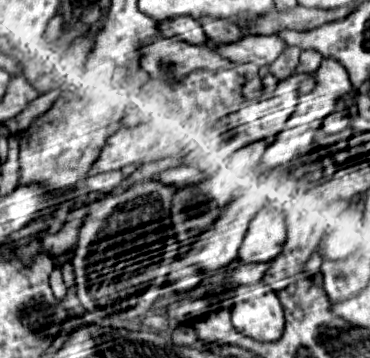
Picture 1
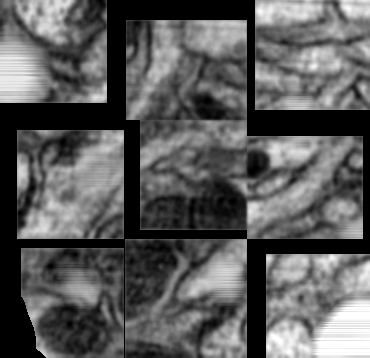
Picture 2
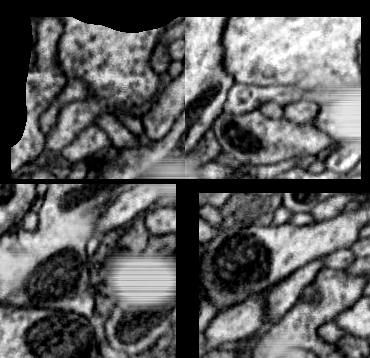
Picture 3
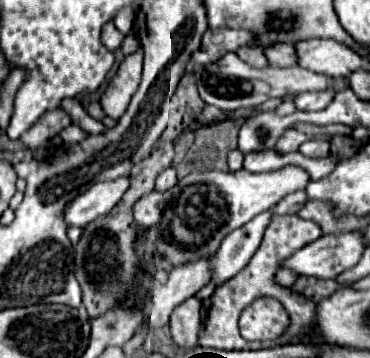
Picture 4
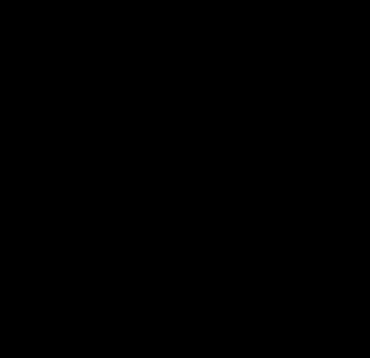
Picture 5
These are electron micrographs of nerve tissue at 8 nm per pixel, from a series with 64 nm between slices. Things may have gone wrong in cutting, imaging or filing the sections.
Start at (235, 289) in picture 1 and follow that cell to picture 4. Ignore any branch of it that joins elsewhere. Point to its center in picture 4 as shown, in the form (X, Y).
(266, 320)

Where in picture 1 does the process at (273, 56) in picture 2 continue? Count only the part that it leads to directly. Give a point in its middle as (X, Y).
(221, 32)

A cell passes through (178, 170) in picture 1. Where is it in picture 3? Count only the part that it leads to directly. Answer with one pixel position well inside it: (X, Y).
(209, 213)

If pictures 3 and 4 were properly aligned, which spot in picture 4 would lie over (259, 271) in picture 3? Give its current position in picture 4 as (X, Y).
(221, 217)

